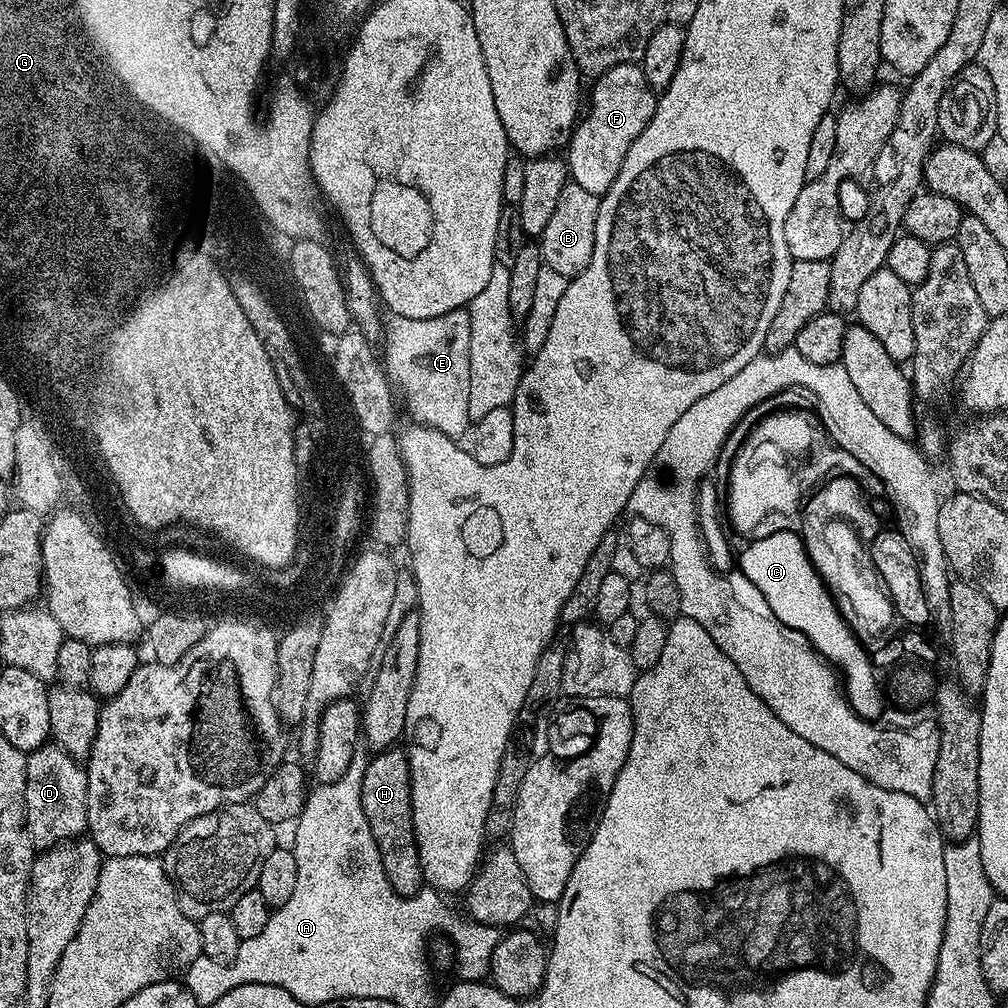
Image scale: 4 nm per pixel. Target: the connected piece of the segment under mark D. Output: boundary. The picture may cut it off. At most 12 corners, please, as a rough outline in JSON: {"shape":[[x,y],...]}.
{"shape":[[55,742],[27,753],[24,822],[45,850],[88,831],[88,773]]}

